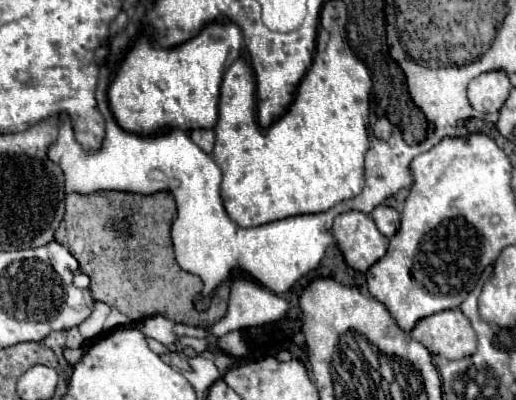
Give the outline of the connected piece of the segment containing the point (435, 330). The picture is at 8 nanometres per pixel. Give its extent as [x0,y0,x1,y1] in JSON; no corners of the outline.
[411,308,477,360]

